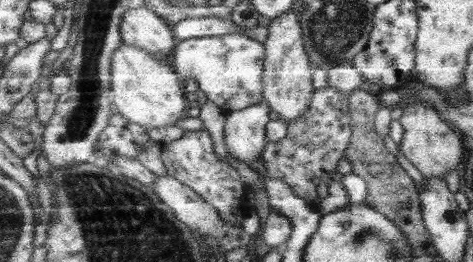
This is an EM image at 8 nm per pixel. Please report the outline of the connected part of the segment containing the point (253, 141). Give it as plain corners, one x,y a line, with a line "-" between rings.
264,99
258,106
252,106
245,110
240,110
228,114
228,120
225,124
225,139
229,146
230,154
234,155
242,162
255,162
260,166
263,158
265,146
268,143
267,125
270,120
270,112
272,112
269,102

